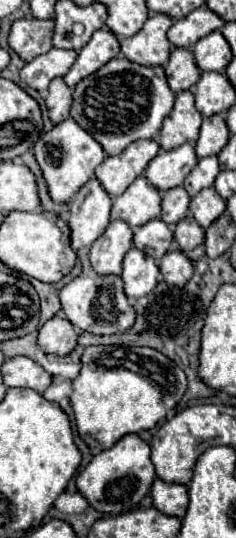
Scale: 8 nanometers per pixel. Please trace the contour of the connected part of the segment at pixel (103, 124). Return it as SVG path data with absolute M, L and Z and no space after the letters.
M119 56L75 86L71 118L89 132L109 156L115 156L135 140L155 140L173 102L175 94L167 86L161 66L139 66Z

